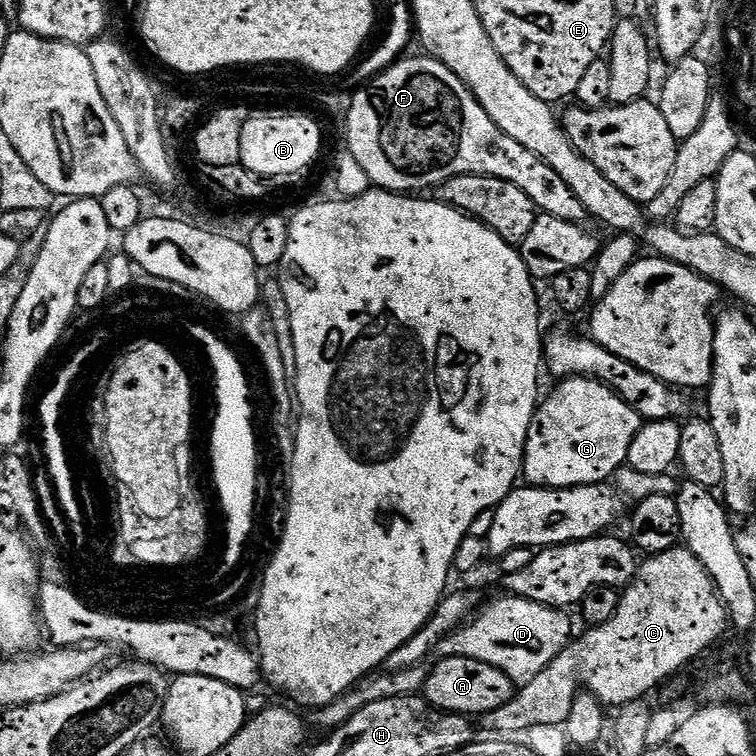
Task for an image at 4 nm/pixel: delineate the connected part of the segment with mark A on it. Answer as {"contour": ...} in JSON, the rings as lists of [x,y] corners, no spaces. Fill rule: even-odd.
{"contour":[[[450,656],[439,661],[440,665],[429,671],[422,685],[423,699],[433,709],[444,712],[457,712],[460,716],[487,717],[488,713],[511,704],[514,685],[508,675],[486,662],[478,662],[465,656]]]}

